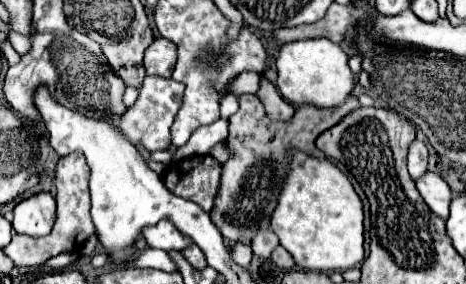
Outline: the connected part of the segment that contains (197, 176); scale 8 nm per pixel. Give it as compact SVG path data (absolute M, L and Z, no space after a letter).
M211 156L171 162L165 168L163 182L171 194L191 200L205 212L211 212L221 186L221 164Z

